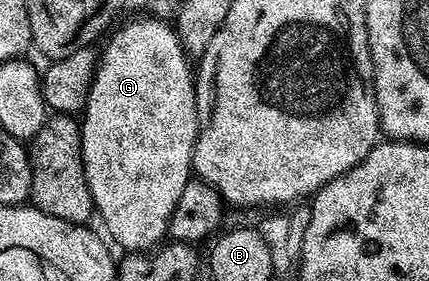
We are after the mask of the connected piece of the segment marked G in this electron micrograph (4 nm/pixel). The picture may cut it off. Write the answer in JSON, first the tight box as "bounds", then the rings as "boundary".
{"bounds":[80,19,198,252],"boundary":[[[130,19],[123,27],[115,26],[109,32],[110,40],[103,45],[98,55],[98,65],[94,69],[94,77],[90,80],[90,92],[86,98],[86,106],[80,112],[82,128],[82,168],[88,181],[88,189],[94,198],[94,209],[97,218],[102,218],[106,226],[105,234],[115,239],[127,252],[149,252],[157,248],[167,238],[170,229],[170,218],[176,209],[176,201],[180,201],[180,193],[184,193],[184,185],[192,178],[194,166],[194,146],[198,140],[198,94],[194,91],[195,72],[186,48],[178,37],[178,32],[162,19]]]}

